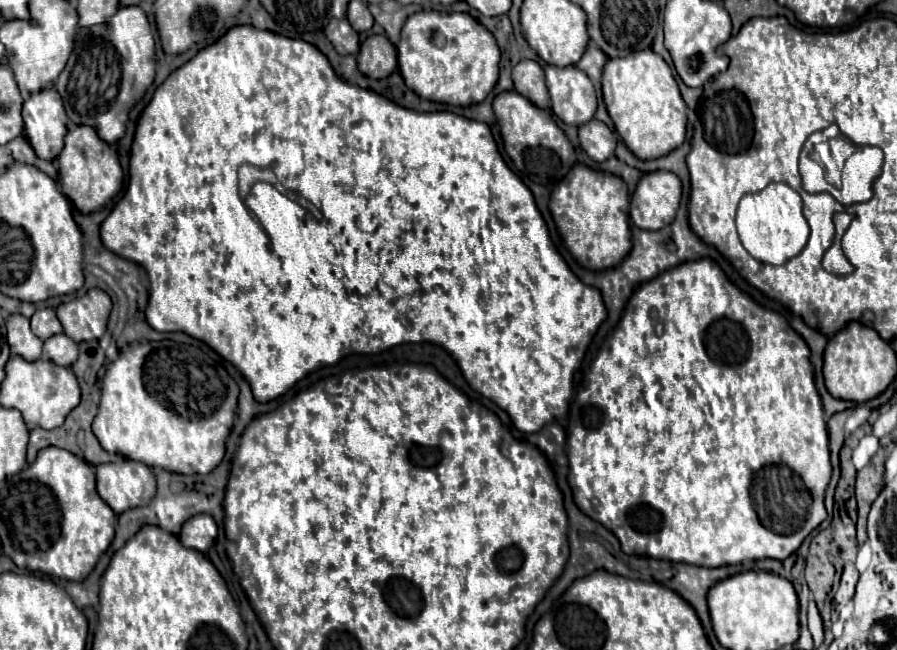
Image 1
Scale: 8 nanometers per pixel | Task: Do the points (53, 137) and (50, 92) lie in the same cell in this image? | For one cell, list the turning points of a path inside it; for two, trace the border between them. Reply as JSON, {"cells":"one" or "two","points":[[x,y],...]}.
{"cells":"one","points":[[53,128]]}

